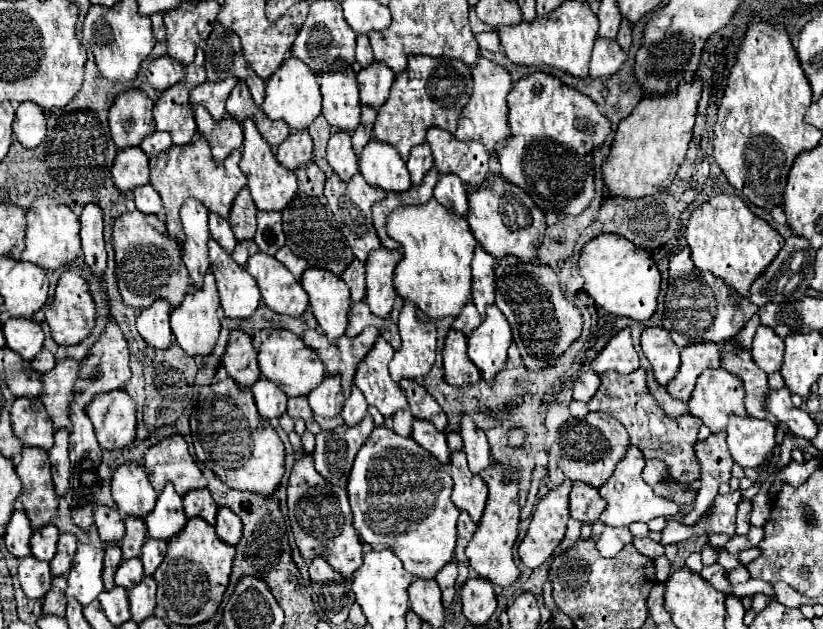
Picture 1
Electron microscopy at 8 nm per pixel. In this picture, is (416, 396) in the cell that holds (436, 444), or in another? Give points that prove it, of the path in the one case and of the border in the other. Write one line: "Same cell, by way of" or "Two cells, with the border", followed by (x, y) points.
Two cells, with the border (414, 419), (426, 420), (428, 423), (434, 424), (434, 427), (437, 428), (437, 430), (440, 430), (441, 432), (446, 432)

